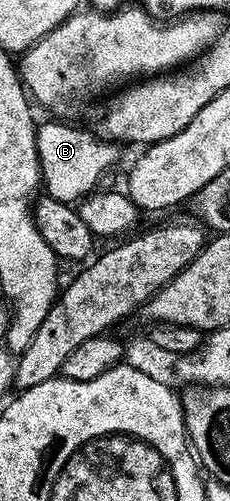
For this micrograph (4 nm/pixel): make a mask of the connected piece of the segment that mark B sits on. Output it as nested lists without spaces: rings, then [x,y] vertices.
[[[41,122],[37,126],[38,161],[43,175],[42,187],[47,198],[69,205],[75,204],[97,190],[99,183],[96,182],[119,161],[121,148],[117,144],[101,139],[93,132],[92,135],[80,127],[71,127],[68,123]]]

